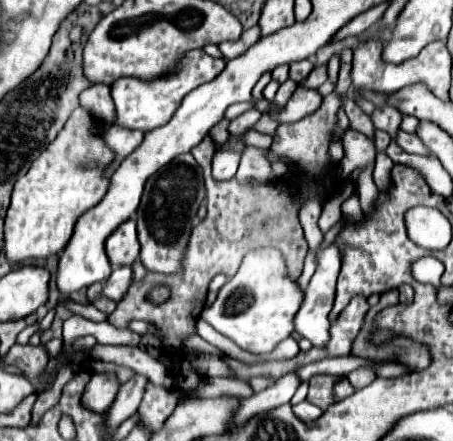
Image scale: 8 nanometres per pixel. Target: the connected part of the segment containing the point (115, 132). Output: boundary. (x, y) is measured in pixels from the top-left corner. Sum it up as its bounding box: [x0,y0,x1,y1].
[101,125,145,179]

